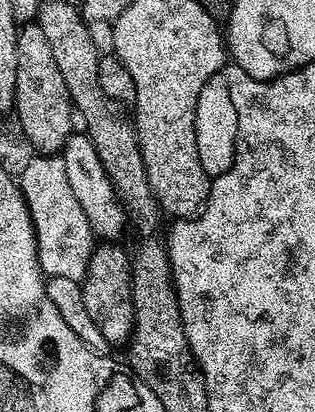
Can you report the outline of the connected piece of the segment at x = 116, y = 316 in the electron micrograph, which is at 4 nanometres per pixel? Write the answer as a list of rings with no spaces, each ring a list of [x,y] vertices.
[[[119,242],[96,243],[89,258],[88,270],[81,281],[85,310],[89,310],[89,318],[97,322],[97,330],[101,330],[101,334],[111,346],[126,345],[131,339],[131,331],[135,325],[131,281],[133,260],[121,245]]]

